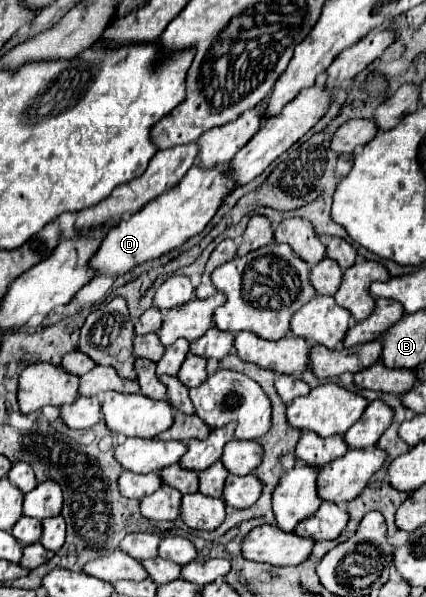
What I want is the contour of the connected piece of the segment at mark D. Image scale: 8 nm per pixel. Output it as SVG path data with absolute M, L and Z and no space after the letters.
M193 165L183 177L183 181L175 185L175 189L159 195L155 201L149 201L139 213L113 225L103 237L93 259L89 261L89 267L97 275L119 277L129 273L133 267L141 263L159 259L161 255L181 247L187 239L199 235L219 209L221 201L233 189L235 189L233 181L221 173L221 167L201 169L199 165Z

